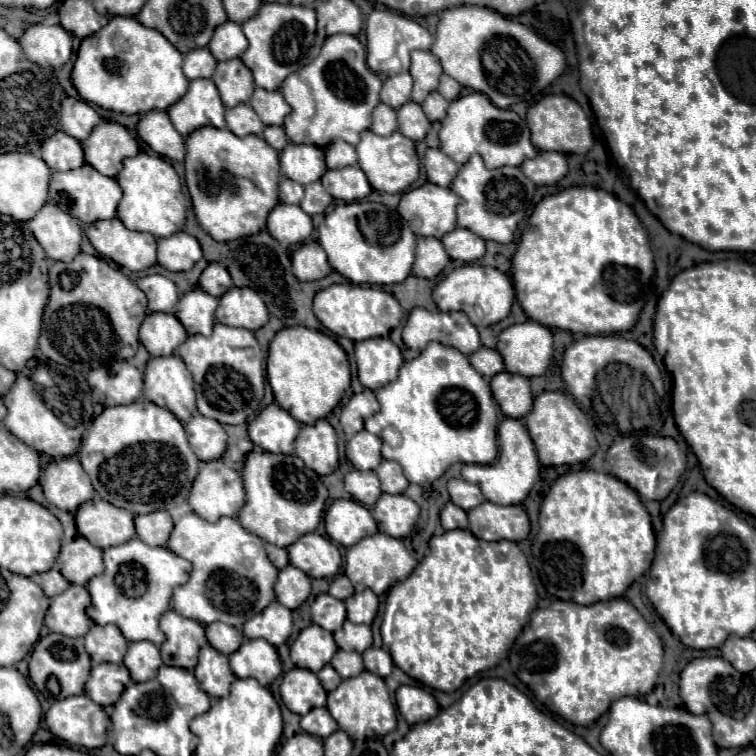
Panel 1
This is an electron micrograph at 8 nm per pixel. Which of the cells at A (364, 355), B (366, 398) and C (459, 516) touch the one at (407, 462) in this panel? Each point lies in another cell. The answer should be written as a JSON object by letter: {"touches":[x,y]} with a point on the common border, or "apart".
{"A":{"touches":[392,380]},"B":{"touches":[375,413]},"C":"apart"}

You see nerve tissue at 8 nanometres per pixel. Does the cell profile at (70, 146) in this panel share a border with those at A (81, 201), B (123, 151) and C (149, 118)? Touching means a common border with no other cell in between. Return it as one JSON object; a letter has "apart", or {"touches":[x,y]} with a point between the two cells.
{"A":{"touches":[68,170]},"B":{"touches":[82,151]},"C":"apart"}

